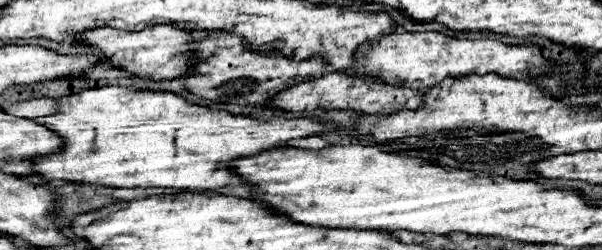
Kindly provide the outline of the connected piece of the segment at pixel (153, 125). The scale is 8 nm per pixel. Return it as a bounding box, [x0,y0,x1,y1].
[33,86,329,190]

